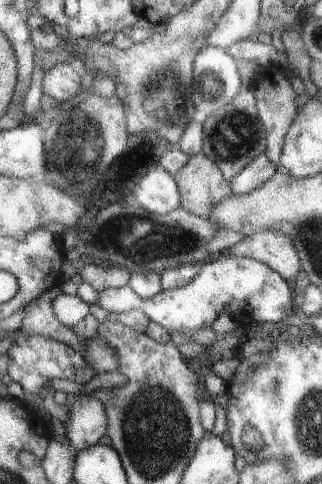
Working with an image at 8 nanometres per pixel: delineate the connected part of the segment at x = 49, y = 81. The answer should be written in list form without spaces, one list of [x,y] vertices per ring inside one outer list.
[[[69,62],[55,64],[43,72],[41,92],[59,102],[68,101],[81,90],[81,78]]]

